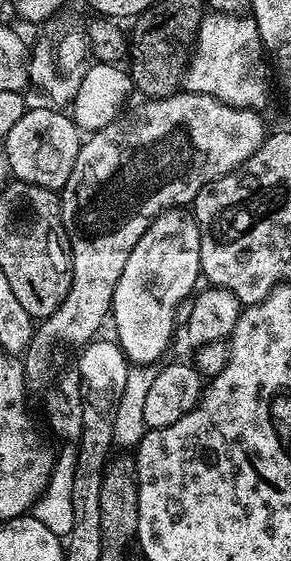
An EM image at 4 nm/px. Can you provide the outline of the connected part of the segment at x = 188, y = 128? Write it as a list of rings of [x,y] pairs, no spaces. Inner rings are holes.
[[[178,91],[172,93],[170,97],[145,99],[140,103],[142,105],[139,106],[138,109],[131,110],[132,108],[130,108],[128,111],[122,112],[121,116],[115,118],[107,127],[98,129],[95,133],[88,134],[88,136],[82,140],[81,150],[75,159],[75,167],[71,167],[71,179],[67,179],[65,188],[60,190],[61,218],[65,224],[65,233],[69,237],[69,250],[73,253],[73,278],[71,279],[71,287],[67,291],[67,299],[63,299],[63,303],[58,309],[56,309],[50,317],[44,318],[44,320],[34,328],[31,343],[25,348],[23,354],[25,384],[30,390],[48,390],[49,386],[52,385],[55,380],[55,370],[58,368],[58,366],[56,367],[57,356],[59,356],[64,349],[73,349],[73,351],[80,350],[102,332],[100,331],[101,324],[103,324],[104,321],[106,324],[107,318],[110,316],[113,307],[115,283],[119,283],[119,275],[123,275],[123,266],[126,265],[127,258],[131,255],[135,243],[139,243],[139,239],[143,239],[147,227],[151,227],[153,220],[155,220],[160,213],[165,212],[166,209],[192,206],[193,200],[197,198],[199,191],[203,187],[207,187],[207,183],[211,183],[223,175],[233,173],[235,170],[240,169],[247,159],[251,159],[251,155],[255,155],[255,151],[259,151],[259,147],[267,136],[265,121],[261,118],[264,116],[262,116],[258,110],[236,109],[227,103],[223,103],[219,99],[215,99],[211,95]]]

